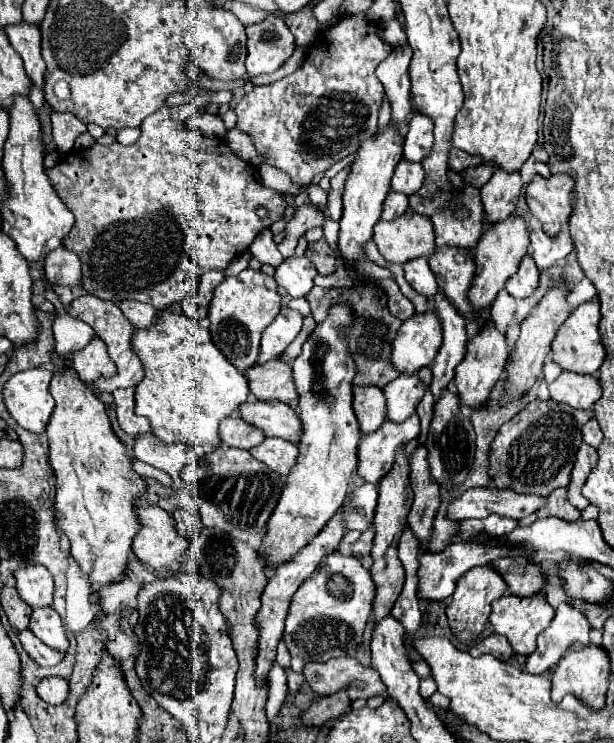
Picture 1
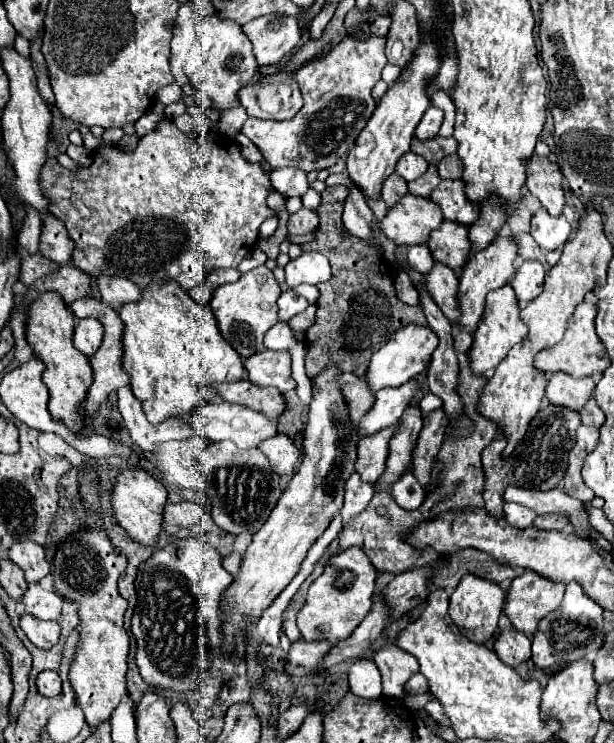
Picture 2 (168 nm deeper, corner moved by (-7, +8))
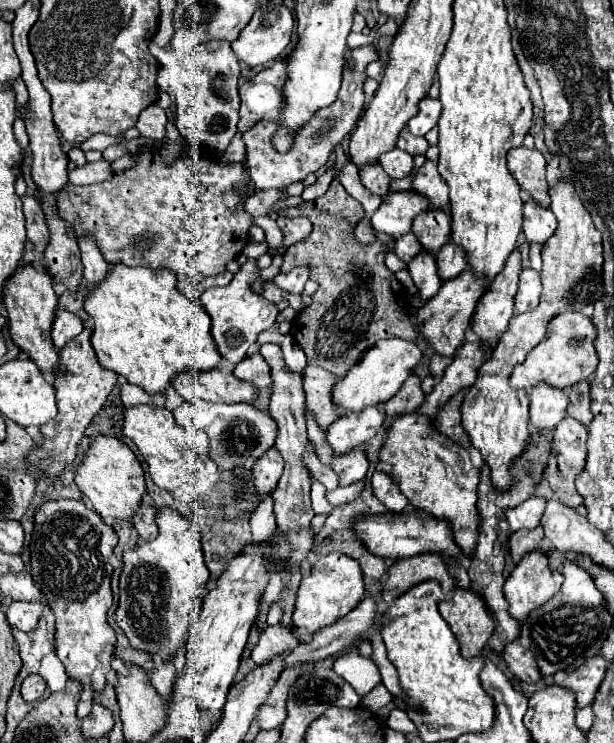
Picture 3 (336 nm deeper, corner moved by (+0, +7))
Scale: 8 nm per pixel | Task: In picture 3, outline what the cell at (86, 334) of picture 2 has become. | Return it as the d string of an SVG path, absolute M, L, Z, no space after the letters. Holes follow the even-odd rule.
M58 309L54 329L52 329L52 341L58 349L64 349L74 337L78 337L82 333L82 329L84 329L84 325L78 315Z

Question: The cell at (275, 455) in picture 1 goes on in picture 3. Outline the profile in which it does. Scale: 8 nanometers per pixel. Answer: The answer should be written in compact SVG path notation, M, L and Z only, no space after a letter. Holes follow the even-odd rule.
M272 447L258 459L258 463L252 469L254 469L254 485L258 487L258 493L266 495L272 493L274 487L278 485L278 479L284 469L284 459L278 453L278 449Z

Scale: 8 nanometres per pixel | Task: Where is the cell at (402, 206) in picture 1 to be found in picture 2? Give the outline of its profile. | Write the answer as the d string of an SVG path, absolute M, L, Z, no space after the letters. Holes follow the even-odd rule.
M391 174L389 178L385 178L383 186L381 186L381 198L385 200L385 204L391 208L395 202L399 202L407 192L407 182L399 176L399 174Z

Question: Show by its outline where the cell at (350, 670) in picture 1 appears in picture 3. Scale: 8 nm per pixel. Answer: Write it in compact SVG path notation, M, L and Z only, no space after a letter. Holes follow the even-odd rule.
M284 625L266 627L260 635L258 645L252 651L252 659L258 665L264 665L264 663L268 663L270 659L274 659L278 655L286 657L298 645L300 645L300 639L294 635L294 631L290 627L284 627Z

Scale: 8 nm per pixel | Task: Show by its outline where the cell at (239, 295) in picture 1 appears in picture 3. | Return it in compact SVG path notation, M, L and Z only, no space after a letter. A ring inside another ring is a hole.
M248 259L244 263L244 267L236 273L236 277L232 279L230 285L210 287L202 293L202 299L200 299L200 303L204 305L204 309L208 311L208 315L212 319L212 331L210 333L218 345L218 351L224 359L228 359L232 363L240 363L246 357L248 347L256 341L256 337L262 331L270 329L278 317L276 305L272 305L260 293L252 291L252 283L258 277L260 277L260 269L258 269L256 261Z

